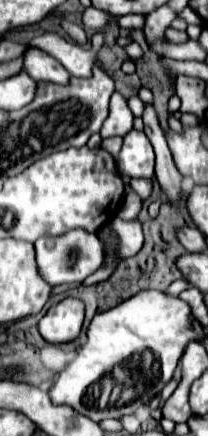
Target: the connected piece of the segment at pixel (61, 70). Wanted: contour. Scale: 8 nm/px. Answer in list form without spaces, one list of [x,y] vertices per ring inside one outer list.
[[[30,48],[24,56],[24,66],[26,72],[36,80],[36,82],[52,82],[52,84],[62,84],[66,86],[70,82],[70,72],[50,54]]]

